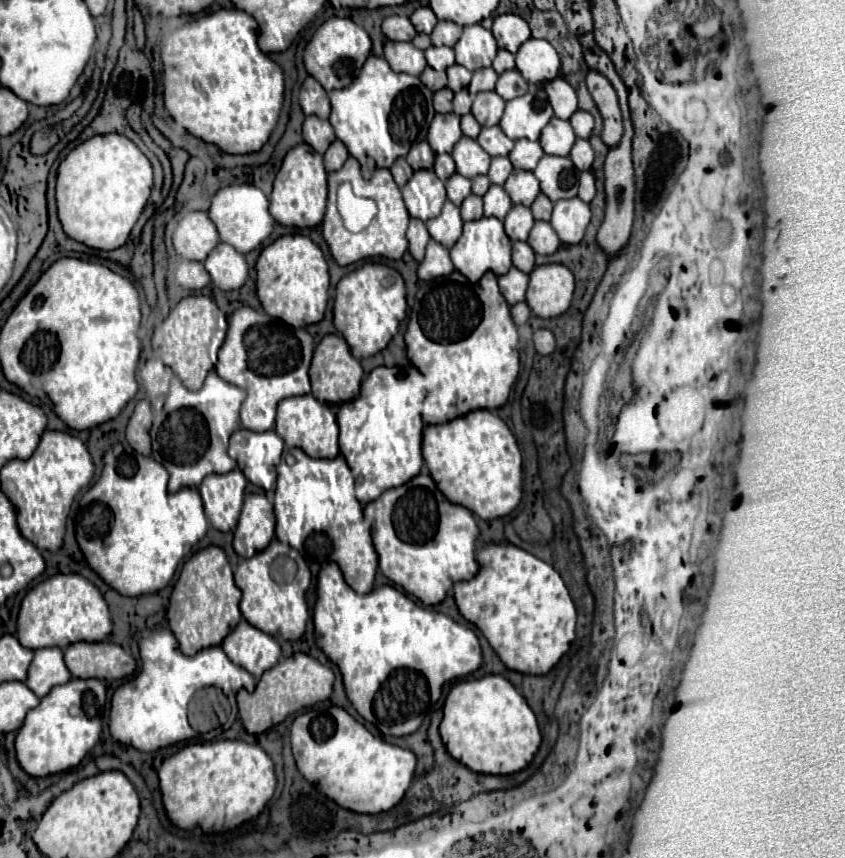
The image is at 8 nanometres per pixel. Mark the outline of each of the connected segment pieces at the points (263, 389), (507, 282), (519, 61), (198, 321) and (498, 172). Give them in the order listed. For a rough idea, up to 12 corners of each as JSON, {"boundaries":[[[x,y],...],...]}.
{"boundaries":[[[251,306],[215,372],[243,388],[241,426],[271,430],[309,394],[313,338]],[[511,268],[499,276],[511,306],[525,300],[529,276]],[[529,38],[515,54],[527,84],[543,88],[561,60],[547,40]],[[183,298],[153,350],[189,390],[213,370],[217,304]],[[505,156],[493,158],[487,172],[493,184],[503,186],[513,164]]]}

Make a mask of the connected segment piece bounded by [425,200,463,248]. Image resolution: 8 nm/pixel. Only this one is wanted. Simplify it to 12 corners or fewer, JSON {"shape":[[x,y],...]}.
{"shape":[[445,202],[425,222],[431,238],[451,248],[463,230],[459,208]]}

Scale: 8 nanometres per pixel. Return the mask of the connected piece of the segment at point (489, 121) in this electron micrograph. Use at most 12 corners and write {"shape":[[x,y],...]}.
{"shape":[[479,92],[471,114],[481,126],[503,118],[505,100]]}

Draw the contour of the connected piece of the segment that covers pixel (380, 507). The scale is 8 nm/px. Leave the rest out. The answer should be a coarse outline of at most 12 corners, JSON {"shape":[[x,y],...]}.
{"shape":[[429,474],[365,504],[381,572],[425,606],[481,532]]}

